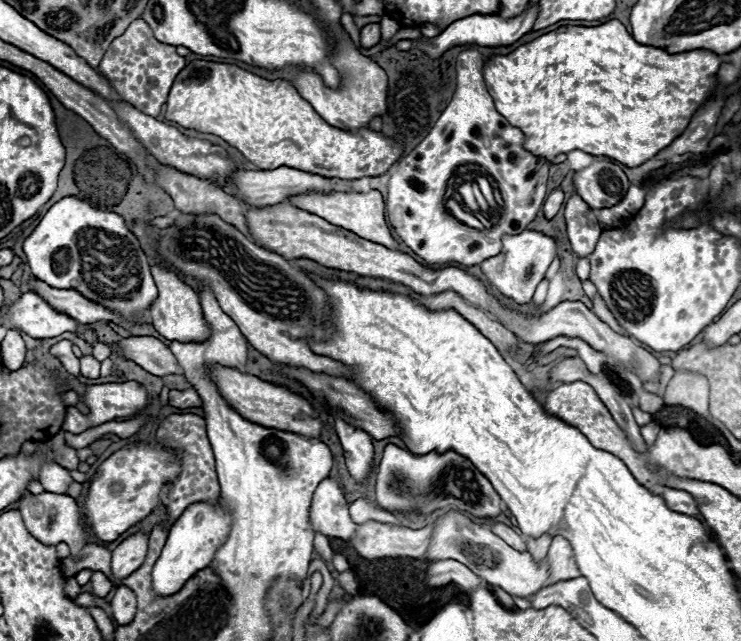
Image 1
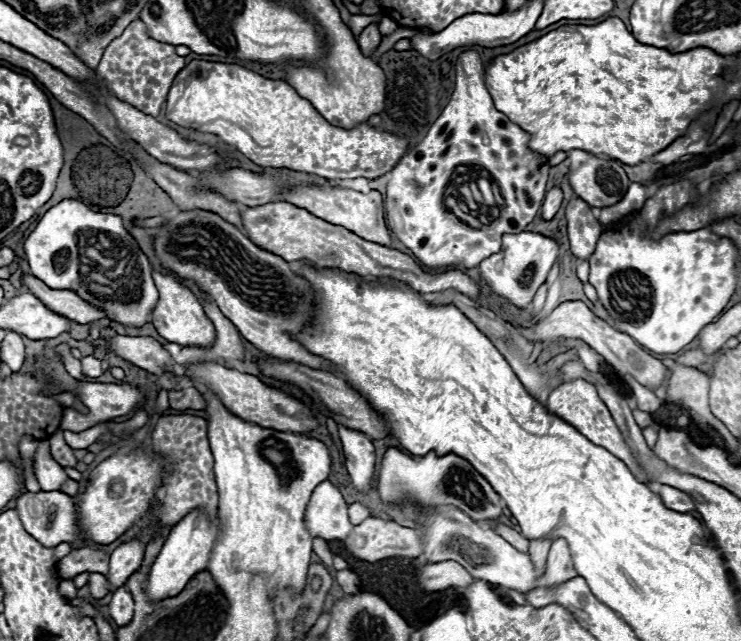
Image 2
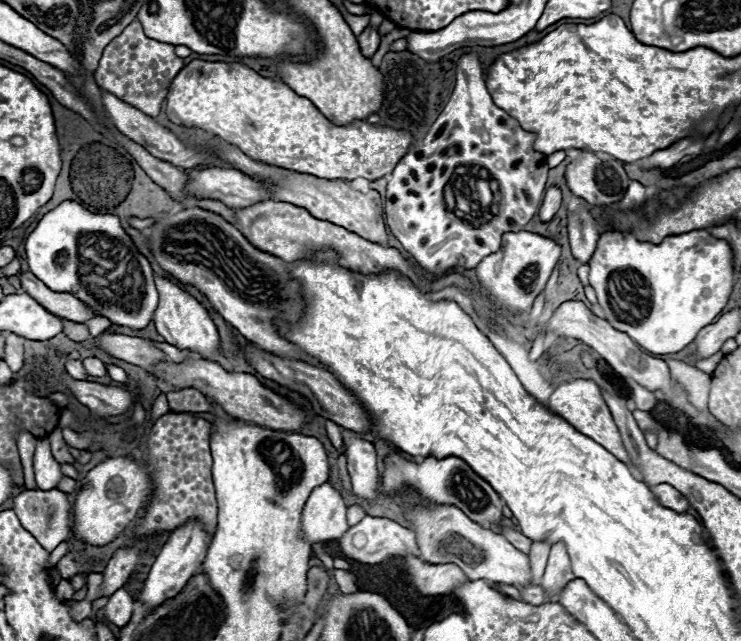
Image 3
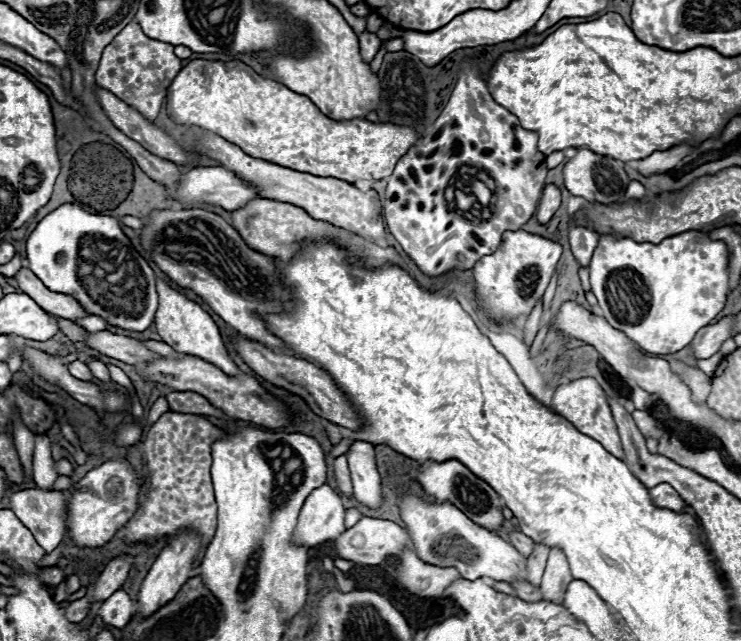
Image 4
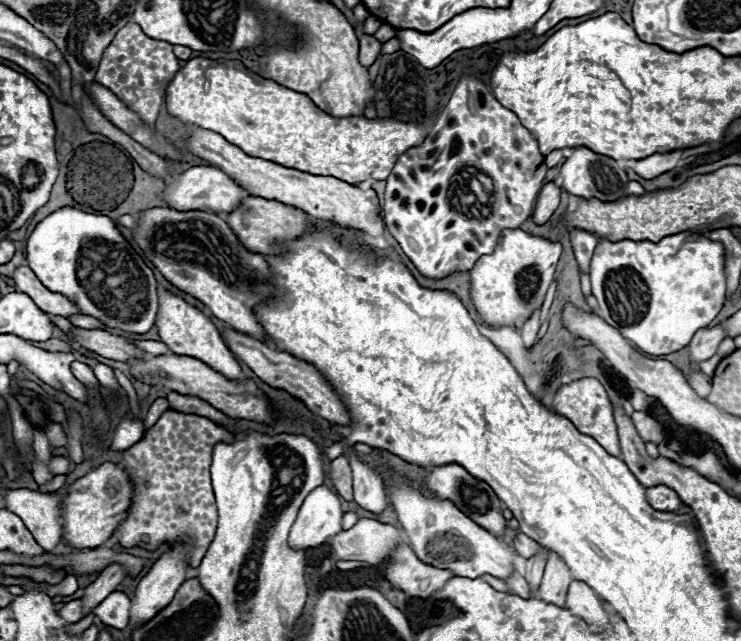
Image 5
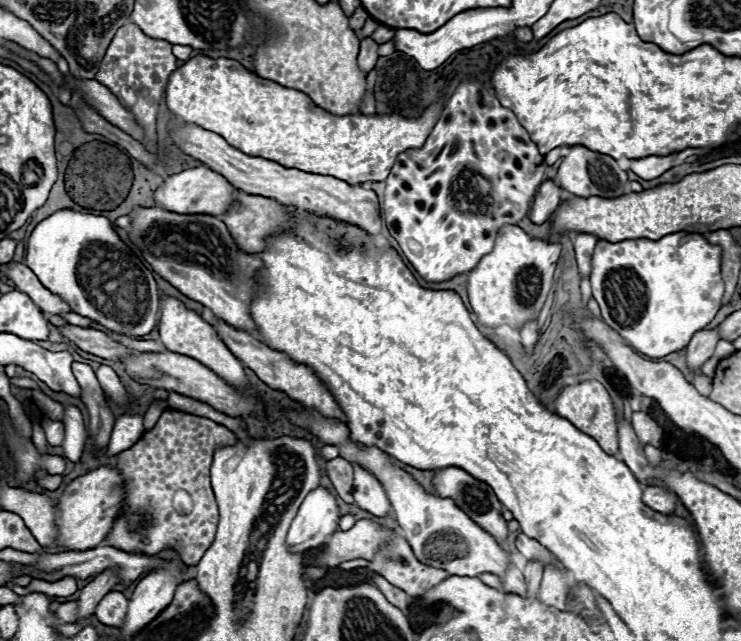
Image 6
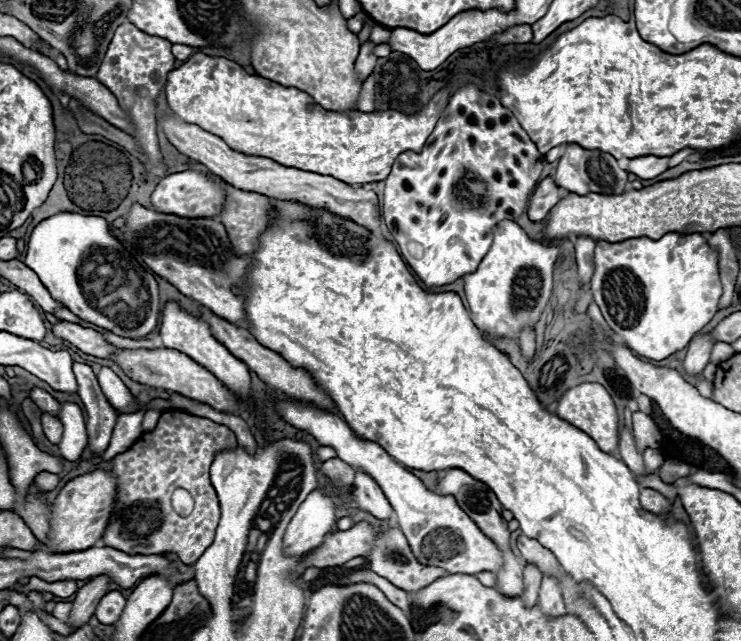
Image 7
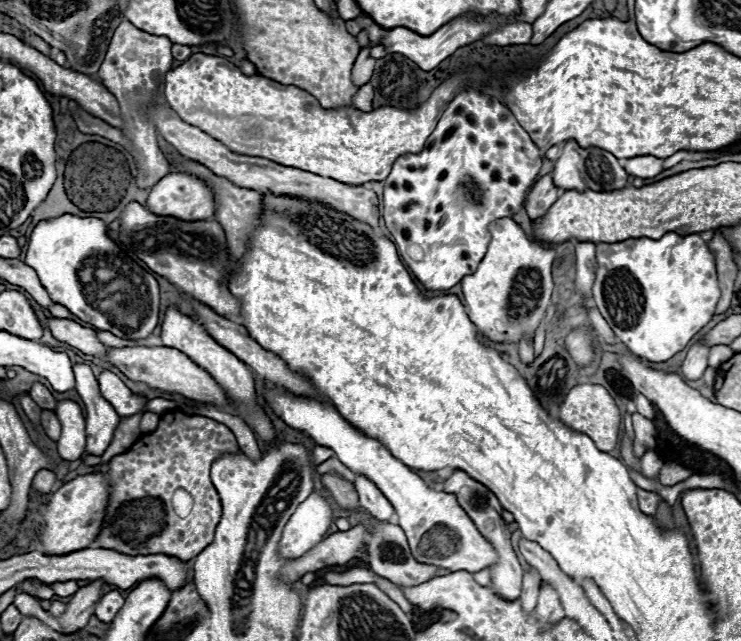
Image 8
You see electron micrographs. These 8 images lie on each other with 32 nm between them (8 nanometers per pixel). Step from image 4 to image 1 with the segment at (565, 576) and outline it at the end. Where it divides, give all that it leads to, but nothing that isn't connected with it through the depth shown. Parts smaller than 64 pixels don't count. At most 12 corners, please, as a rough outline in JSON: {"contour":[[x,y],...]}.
{"contour":[[556,536],[548,552],[548,584],[576,576],[570,542]]}

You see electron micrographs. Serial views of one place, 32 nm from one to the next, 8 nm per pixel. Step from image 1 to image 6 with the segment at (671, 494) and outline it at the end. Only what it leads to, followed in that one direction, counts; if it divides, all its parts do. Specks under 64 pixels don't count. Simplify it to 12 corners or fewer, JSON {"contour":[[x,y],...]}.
{"contour":[[644,488],[642,502],[654,512],[670,514],[676,494],[660,488]]}

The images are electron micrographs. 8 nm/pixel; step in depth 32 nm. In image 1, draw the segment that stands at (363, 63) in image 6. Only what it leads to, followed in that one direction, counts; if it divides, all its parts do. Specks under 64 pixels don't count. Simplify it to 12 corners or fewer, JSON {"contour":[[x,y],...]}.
{"contour":[[380,24],[362,28],[360,44],[370,50],[380,42]]}

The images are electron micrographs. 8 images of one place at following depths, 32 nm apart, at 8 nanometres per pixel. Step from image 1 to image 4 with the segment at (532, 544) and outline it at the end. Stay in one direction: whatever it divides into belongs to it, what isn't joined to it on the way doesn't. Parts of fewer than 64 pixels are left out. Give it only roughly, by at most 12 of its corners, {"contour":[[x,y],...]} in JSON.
{"contour":[[538,544],[526,562],[526,580],[540,586],[548,546]]}

